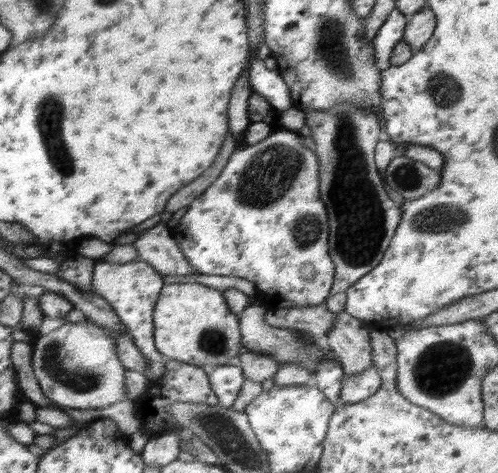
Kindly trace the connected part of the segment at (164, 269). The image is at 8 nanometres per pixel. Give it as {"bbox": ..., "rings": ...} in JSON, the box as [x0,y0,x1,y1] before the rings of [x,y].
{"bbox":[132,223,202,276],"rings":[[[163,223],[143,230],[132,246],[137,250],[138,261],[147,263],[163,276],[202,274],[189,265],[173,238],[173,231]]]}

